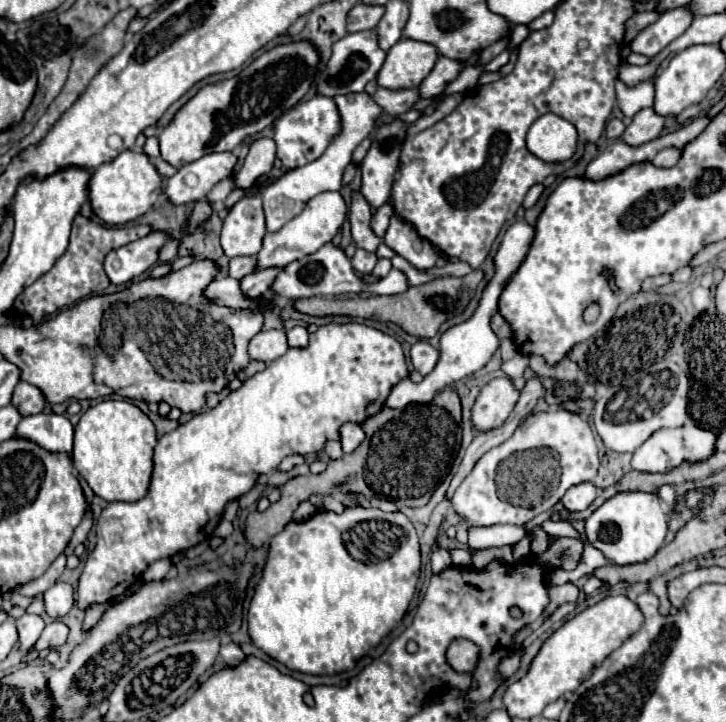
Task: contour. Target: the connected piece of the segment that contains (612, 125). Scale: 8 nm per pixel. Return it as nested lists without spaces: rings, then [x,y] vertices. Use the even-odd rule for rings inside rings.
[[[610,119],[610,121],[606,123],[606,135],[608,135],[610,139],[620,139],[622,133],[624,133],[624,123],[622,123],[620,119]]]

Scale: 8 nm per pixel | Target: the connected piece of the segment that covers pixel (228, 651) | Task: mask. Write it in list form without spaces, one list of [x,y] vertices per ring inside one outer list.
[[[230,643],[230,645],[226,645],[226,647],[220,649],[220,657],[224,659],[226,665],[238,665],[238,663],[244,661],[246,655],[242,653],[242,649],[236,643]]]

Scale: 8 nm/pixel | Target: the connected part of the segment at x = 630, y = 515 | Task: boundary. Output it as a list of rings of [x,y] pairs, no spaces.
[[[624,491],[610,497],[586,519],[586,539],[592,547],[600,549],[612,563],[628,565],[650,559],[662,545],[668,531],[668,517],[656,493]]]

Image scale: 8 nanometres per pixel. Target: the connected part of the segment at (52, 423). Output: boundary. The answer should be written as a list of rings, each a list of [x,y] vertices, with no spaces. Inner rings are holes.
[[[36,413],[32,417],[22,417],[16,435],[30,439],[48,451],[72,453],[74,427],[64,415]]]

